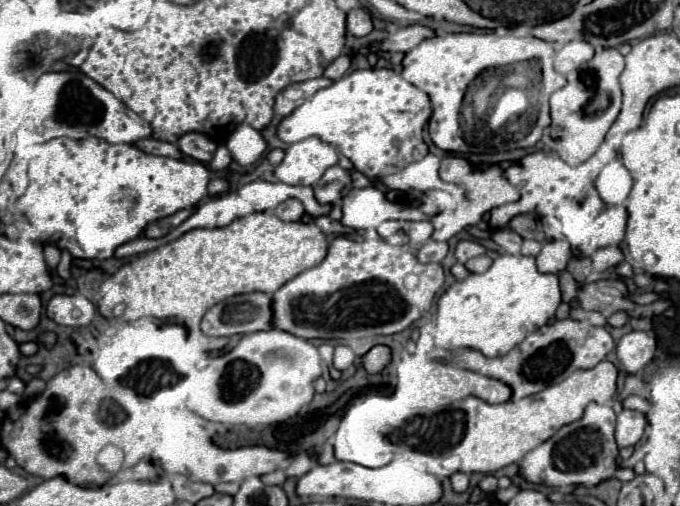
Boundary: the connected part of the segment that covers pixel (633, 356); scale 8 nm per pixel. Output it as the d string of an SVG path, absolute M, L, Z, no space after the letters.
M646 331L626 333L616 345L618 361L626 373L636 373L646 367L656 355L656 339Z

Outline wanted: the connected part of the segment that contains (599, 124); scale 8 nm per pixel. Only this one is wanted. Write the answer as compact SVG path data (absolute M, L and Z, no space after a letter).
M604 49L580 69L566 75L568 83L552 93L550 117L552 123L546 133L548 149L556 151L568 165L578 165L592 157L604 141L608 129L616 121L622 103L622 91L618 77L624 69L624 57L618 49Z

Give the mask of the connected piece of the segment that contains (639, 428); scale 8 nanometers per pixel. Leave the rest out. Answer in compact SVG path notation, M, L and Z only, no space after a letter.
M622 409L616 419L616 443L618 447L636 445L646 429L646 417L640 411Z

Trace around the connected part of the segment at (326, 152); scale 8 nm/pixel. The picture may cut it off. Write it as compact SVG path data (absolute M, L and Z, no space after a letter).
M310 137L288 145L284 161L274 167L274 175L278 181L288 185L314 185L328 167L338 163L338 159L338 149Z

